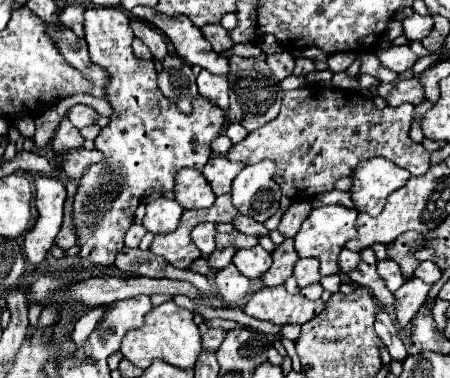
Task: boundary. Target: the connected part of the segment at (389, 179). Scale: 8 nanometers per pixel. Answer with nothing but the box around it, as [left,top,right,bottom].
[351,158,411,216]

